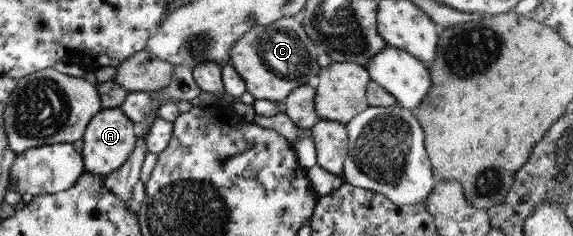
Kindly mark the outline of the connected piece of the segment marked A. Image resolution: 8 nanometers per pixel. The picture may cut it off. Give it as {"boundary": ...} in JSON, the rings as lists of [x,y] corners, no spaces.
{"boundary":[[[119,107],[103,109],[88,123],[86,134],[83,136],[82,152],[85,160],[86,172],[100,175],[110,175],[118,171],[128,159],[138,143],[134,124]]]}

